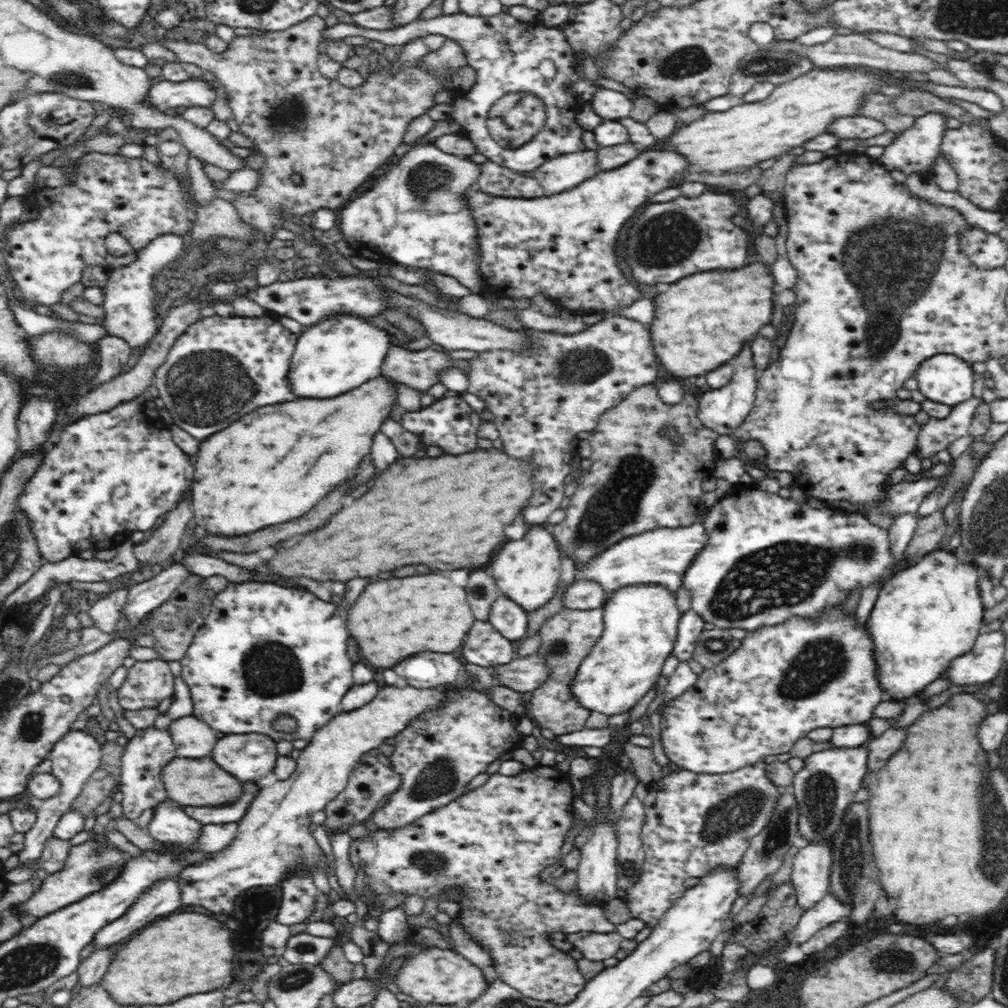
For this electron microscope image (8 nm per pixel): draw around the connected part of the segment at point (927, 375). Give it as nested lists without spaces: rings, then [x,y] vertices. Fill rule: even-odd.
[[[937,354],[928,358],[916,370],[915,378],[918,390],[937,403],[952,407],[974,396],[971,363],[952,354]]]

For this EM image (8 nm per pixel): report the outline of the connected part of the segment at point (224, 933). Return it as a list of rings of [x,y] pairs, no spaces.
[[[182,912],[168,916],[166,920],[158,920],[116,947],[115,958],[101,981],[111,995],[111,1000],[121,1006],[168,1005],[184,996],[216,990],[228,984],[232,974],[232,956],[234,948],[230,944],[230,934],[222,922],[198,912]]]

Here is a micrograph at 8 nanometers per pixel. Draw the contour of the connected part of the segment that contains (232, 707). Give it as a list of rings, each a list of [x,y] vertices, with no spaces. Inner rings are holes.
[[[248,581],[243,583],[230,582],[227,588],[216,594],[212,605],[210,606],[204,624],[198,628],[192,644],[188,646],[186,654],[181,658],[181,677],[186,681],[190,689],[193,715],[208,723],[215,732],[222,732],[228,735],[242,734],[264,734],[270,736],[276,742],[280,740],[288,740],[290,742],[298,739],[309,741],[316,734],[316,730],[320,730],[325,724],[328,724],[334,716],[343,712],[341,709],[342,697],[350,690],[354,684],[352,660],[348,656],[348,630],[344,626],[344,618],[340,616],[340,610],[336,604],[328,604],[322,602],[318,596],[314,596],[312,592],[300,587],[288,588],[286,586],[278,586],[276,583],[260,583],[258,581]],[[262,644],[262,652],[248,652],[252,648],[258,648]],[[280,716],[292,716],[296,720],[296,730],[292,734],[281,734],[278,730],[274,730],[272,720],[280,718]]]

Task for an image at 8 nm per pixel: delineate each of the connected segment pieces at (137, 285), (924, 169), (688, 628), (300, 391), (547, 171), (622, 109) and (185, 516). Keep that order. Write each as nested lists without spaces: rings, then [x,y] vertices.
[[[168,233],[153,238],[138,252],[136,261],[128,266],[111,271],[108,282],[104,287],[105,311],[102,327],[106,327],[108,334],[123,338],[132,348],[147,348],[158,335],[158,324],[154,321],[154,293],[152,279],[169,262],[176,259],[183,250],[184,238],[178,233]]]
[[[932,112],[917,118],[914,126],[906,128],[904,132],[896,133],[896,138],[888,146],[884,147],[883,155],[877,159],[889,171],[898,169],[906,176],[917,173],[922,178],[931,176],[931,166],[933,160],[941,154],[940,145],[946,130],[946,120],[949,116]]]
[[[690,608],[680,617],[673,655],[680,661],[690,660],[694,654],[698,637],[703,630],[704,621]]]
[[[352,313],[328,314],[320,324],[312,324],[299,335],[295,344],[288,381],[298,398],[334,398],[362,386],[382,372],[392,338],[386,330]]]
[[[584,149],[561,154],[535,168],[532,176],[549,194],[556,194],[582,184],[600,173],[596,151]]]
[[[598,86],[590,100],[592,110],[603,121],[618,121],[629,118],[633,111],[633,102],[620,91]]]
[[[189,496],[180,499],[170,512],[162,517],[162,522],[146,542],[133,546],[134,554],[144,564],[166,567],[178,548],[187,524],[194,523],[192,501]]]

